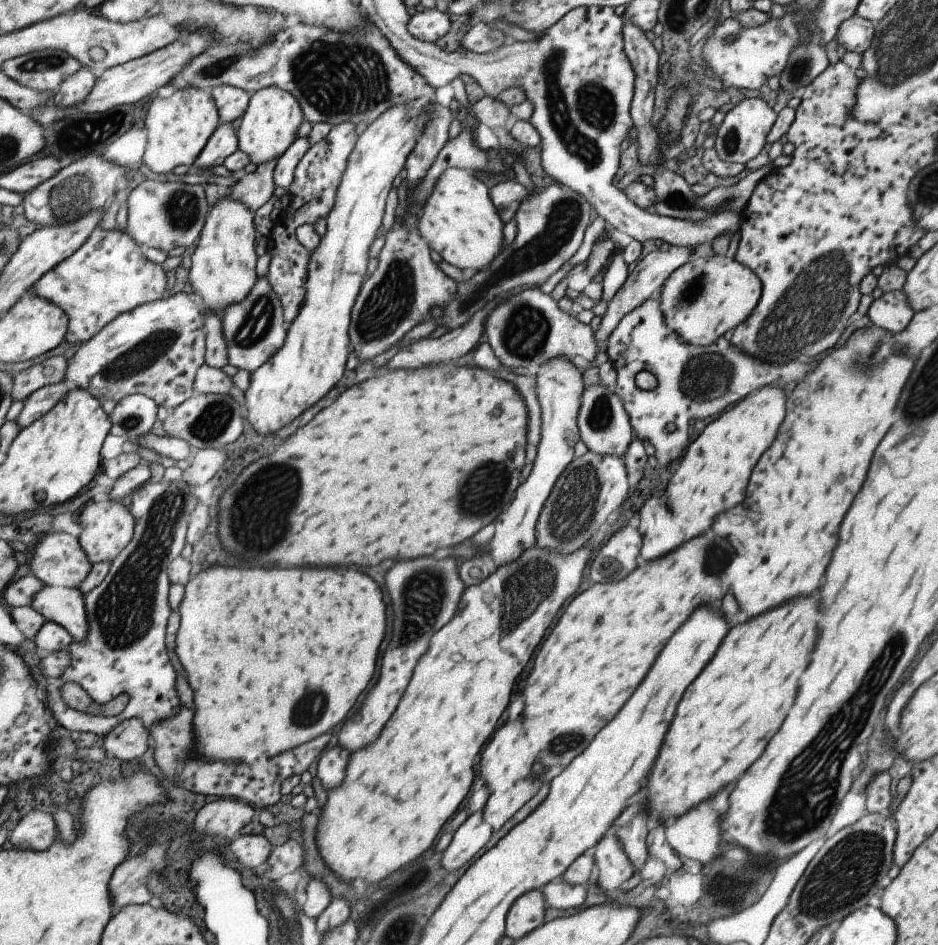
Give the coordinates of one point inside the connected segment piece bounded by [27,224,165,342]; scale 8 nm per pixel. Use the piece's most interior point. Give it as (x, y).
(107, 275)

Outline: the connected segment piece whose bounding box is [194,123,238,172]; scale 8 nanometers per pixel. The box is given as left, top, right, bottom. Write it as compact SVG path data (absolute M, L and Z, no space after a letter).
M220 123L207 139L206 145L194 160L195 166L203 172L211 166L219 166L232 152L238 149L235 131L231 124Z

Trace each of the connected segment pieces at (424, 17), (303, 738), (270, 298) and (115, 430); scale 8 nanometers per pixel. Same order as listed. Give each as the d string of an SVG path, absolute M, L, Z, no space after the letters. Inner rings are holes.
M433 8L424 9L410 16L407 30L413 38L434 43L449 30L449 26L449 17Z
M213 564L201 570L194 578L184 584L184 595L178 606L179 626L176 631L175 650L195 700L195 716L192 731L194 732L194 750L199 760L265 760L269 756L283 754L299 744L307 744L313 738L325 734L341 720L347 718L358 703L360 693L367 688L375 672L375 660L379 644L385 632L385 604L377 584L363 572L351 568L237 568L237 566L219 566Z
M266 276L261 280L257 278L253 288L250 288L249 294L242 302L225 307L220 316L226 353L228 354L228 364L237 369L245 370L249 374L262 366L281 349L286 338L286 331L290 326L290 324L285 323L279 297L271 290Z
M139 393L124 396L118 400L111 414L108 415L111 423L109 433L127 440L135 440L135 438L147 434L155 422L157 407L155 401L148 396Z

